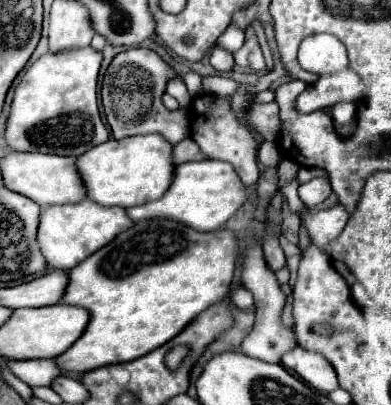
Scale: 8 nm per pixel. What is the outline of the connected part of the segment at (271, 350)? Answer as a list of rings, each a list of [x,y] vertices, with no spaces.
[[[251,241],[249,247],[245,249],[245,255],[243,255],[243,269],[241,269],[241,283],[245,289],[249,289],[255,297],[255,309],[257,309],[257,321],[255,321],[255,327],[253,331],[245,337],[243,345],[241,345],[241,351],[249,357],[255,357],[255,359],[261,359],[261,361],[269,361],[269,363],[279,363],[281,361],[281,355],[287,353],[289,349],[295,347],[295,337],[293,337],[293,331],[283,327],[281,325],[281,311],[285,307],[285,301],[287,301],[287,295],[281,291],[277,279],[275,279],[275,273],[269,269],[269,265],[265,263],[265,257],[263,257],[263,247],[259,245],[259,241]]]

